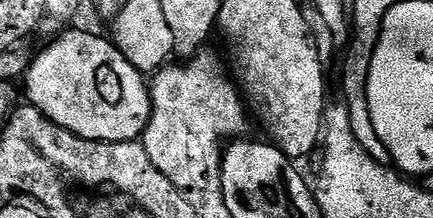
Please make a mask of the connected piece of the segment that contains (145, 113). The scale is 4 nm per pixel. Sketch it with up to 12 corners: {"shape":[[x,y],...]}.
{"shape":[[61,31],[27,103],[84,140],[141,139],[145,73],[111,39]]}

